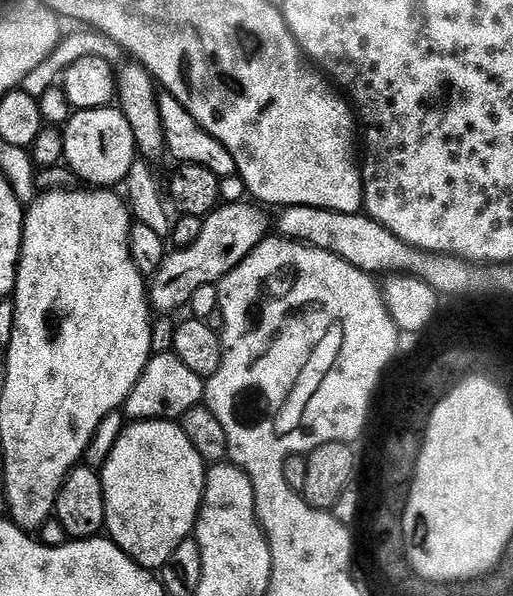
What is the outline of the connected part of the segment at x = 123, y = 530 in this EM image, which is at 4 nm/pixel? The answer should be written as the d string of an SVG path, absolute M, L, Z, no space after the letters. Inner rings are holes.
M174 420L165 421L141 421L131 423L124 428L121 439L117 439L117 447L113 447L113 455L109 455L109 459L103 465L101 470L101 478L104 495L104 515L106 517L105 533L115 545L125 551L125 555L129 555L143 569L159 571L167 564L170 557L177 551L183 540L192 536L195 522L199 519L199 509L203 506L203 488L207 482L208 466L203 460L203 456L197 451L197 447L193 447L193 443L189 443L189 439L185 435L182 424L176 423Z

